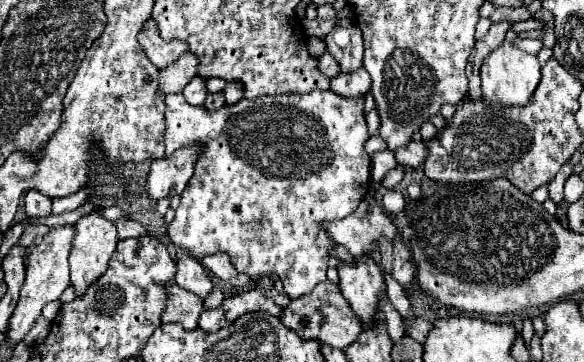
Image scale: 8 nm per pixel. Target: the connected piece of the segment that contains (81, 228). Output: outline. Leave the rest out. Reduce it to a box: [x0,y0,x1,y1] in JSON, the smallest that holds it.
[68,207,118,297]

